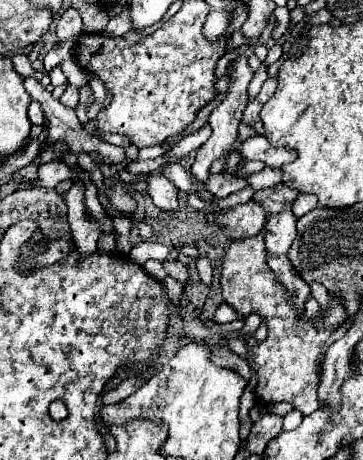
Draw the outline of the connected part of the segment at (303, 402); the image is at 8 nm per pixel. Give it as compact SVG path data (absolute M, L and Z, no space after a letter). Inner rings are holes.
M264 229L262 233L248 239L232 241L228 247L228 253L224 257L222 265L222 295L228 305L232 305L238 313L250 315L260 313L262 317L268 317L268 337L264 343L258 343L256 347L250 347L248 353L252 361L256 363L256 371L260 375L256 393L258 401L262 405L266 403L278 403L278 401L290 401L296 409L302 411L302 415L310 415L318 409L318 383L320 383L320 353L326 339L334 333L334 329L340 325L340 321L346 321L344 307L330 299L330 311L324 317L320 313L312 325L308 325L308 319L302 317L296 319L296 311L290 305L284 287L276 281L274 273L266 262L266 247L264 247Z

